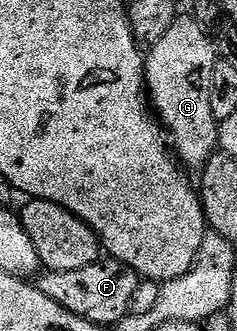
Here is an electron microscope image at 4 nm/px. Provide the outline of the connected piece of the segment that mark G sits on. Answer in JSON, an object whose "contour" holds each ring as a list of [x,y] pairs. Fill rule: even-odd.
{"contour":[[[179,17],[171,25],[171,29],[167,29],[163,37],[159,37],[155,46],[148,48],[145,61],[145,89],[152,114],[171,136],[172,150],[186,168],[204,167],[219,147],[219,120],[215,113],[211,113],[211,73],[219,56],[214,40],[209,40],[209,35],[210,32],[201,27],[193,17]]]}

